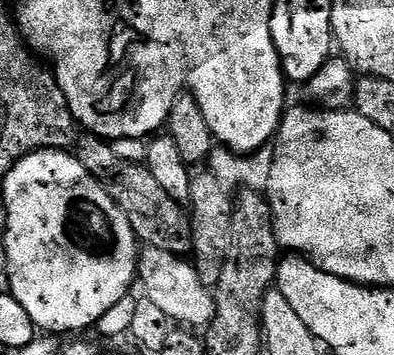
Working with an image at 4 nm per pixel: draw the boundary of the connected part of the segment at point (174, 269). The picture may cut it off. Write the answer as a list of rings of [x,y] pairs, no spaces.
[[[146,247],[138,257],[138,277],[137,277],[139,286],[141,282],[141,286],[143,288],[142,295],[149,299],[151,302],[154,302],[157,307],[162,310],[163,314],[167,316],[167,318],[170,321],[173,321],[177,324],[182,324],[191,328],[197,328],[193,326],[201,326],[200,328],[206,327],[209,323],[211,323],[213,316],[216,314],[216,299],[214,298],[214,295],[212,294],[212,291],[202,282],[201,278],[197,274],[197,270],[194,269],[192,263],[190,261],[184,260],[182,257],[179,257],[176,254],[171,254],[167,252],[166,250],[161,249],[155,249],[153,247]]]

